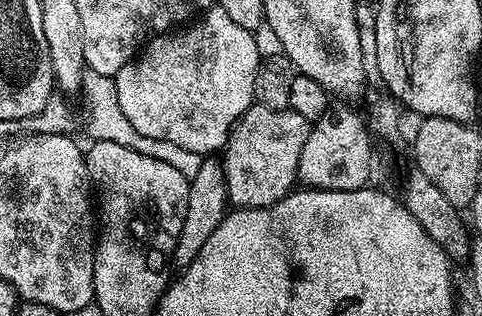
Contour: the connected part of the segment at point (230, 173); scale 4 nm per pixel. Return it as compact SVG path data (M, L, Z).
M253 102L232 127L228 144L222 148L224 185L229 204L236 209L267 209L292 194L298 183L298 161L309 130L306 117L298 117L298 113L287 109L279 111Z

